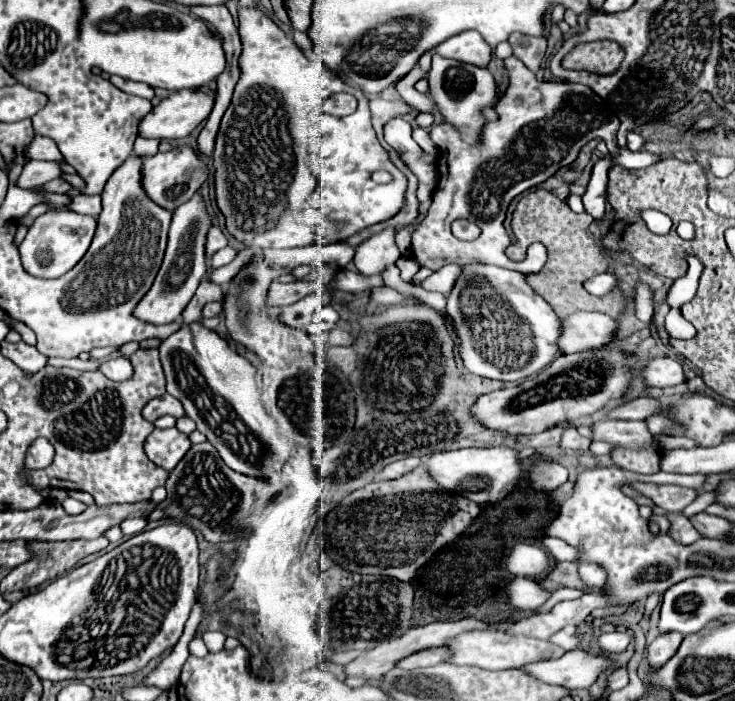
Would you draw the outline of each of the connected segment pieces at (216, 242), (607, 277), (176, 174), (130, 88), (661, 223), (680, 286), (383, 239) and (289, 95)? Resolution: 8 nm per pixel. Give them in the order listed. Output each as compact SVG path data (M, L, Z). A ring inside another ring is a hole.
M211 228L209 230L209 236L207 236L207 260L211 260L213 252L217 252L219 248L225 248L227 246L227 238L223 232L219 232L217 228Z
M609 272L599 274L599 276L593 276L593 278L589 278L589 280L583 282L583 288L589 294L593 294L593 296L603 296L603 294L611 292L613 286L617 286L617 278L613 274L609 274Z
M187 144L177 146L177 148L169 150L169 152L157 152L155 156L145 158L145 162L143 162L145 192L149 194L151 200L155 200L159 206L163 206L167 210L175 210L183 202L187 202L201 188L201 184L207 180L207 176L209 176L207 164Z
M111 76L111 82L113 82L119 90L123 90L123 92L127 92L127 94L135 94L135 96L141 96L141 98L147 98L147 100L153 100L153 96L155 96L155 90L149 88L147 84L141 84L141 82L125 80L125 78L121 78L121 76Z
M643 214L643 218L645 218L647 226L651 230L655 230L657 234L667 234L673 226L673 222L665 214Z
M687 256L687 264L688 269L685 278L675 280L675 284L669 292L667 304L671 308L681 308L685 302L690 302L694 298L695 292L697 292L699 278L704 267L699 258L695 256Z
M385 228L355 248L355 266L363 274L379 274L401 256L395 244L395 228Z
M241 6L237 14L237 32L243 44L239 56L241 78L221 120L213 152L217 204L227 218L227 230L245 246L293 248L343 242L365 226L395 216L405 204L407 184L405 176L393 166L373 132L367 96L361 90L347 86L319 60L307 58L305 52L297 48L297 44L259 8ZM337 92L349 92L359 100L355 114L335 118L321 110L323 102ZM375 170L387 170L393 180L389 184L373 182L371 174Z

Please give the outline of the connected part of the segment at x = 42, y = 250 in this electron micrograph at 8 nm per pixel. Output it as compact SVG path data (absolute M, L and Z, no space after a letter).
M71 210L45 212L43 216L39 216L31 224L25 240L19 246L23 268L29 274L39 276L39 278L59 278L59 276L63 276L87 252L87 248L93 240L95 228L97 228L97 220L91 218L91 216L83 216L83 214L77 214L77 212L71 212Z

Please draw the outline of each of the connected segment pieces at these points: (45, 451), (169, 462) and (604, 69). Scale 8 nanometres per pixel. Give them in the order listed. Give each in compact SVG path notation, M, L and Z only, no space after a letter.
M37 438L33 446L27 448L25 470L41 470L47 468L51 462L53 462L53 444L49 444L49 440Z
M155 428L155 432L149 434L149 438L145 440L145 452L149 460L165 470L173 470L189 448L191 448L189 438L177 428L167 430Z
M599 40L577 44L561 62L567 70L589 70L595 74L613 74L617 72L625 50L617 42Z

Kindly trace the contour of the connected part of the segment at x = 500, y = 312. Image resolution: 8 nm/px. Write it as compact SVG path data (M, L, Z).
M485 264L463 266L463 274L447 298L445 312L459 338L461 360L473 374L517 382L543 370L559 354L561 320L527 286L521 272Z

